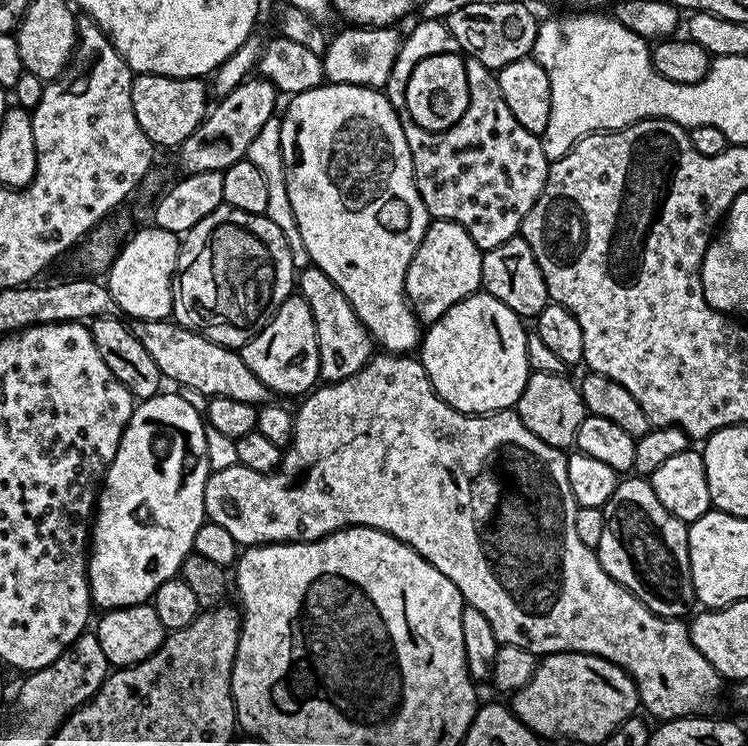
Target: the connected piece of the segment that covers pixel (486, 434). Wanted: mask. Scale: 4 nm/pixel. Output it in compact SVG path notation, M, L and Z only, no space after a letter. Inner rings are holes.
M412 354L373 355L368 364L358 370L358 374L350 374L350 378L333 384L321 383L315 390L307 393L299 404L300 409L295 409L292 422L292 439L275 472L250 470L236 463L234 466L226 466L226 470L218 470L209 475L204 491L204 515L211 523L226 526L237 546L307 542L321 540L323 536L329 536L340 528L377 528L398 538L422 558L429 560L435 568L442 570L442 574L446 574L446 578L450 578L450 582L458 586L465 605L481 611L486 622L490 622L490 630L494 630L501 645L518 646L533 654L585 652L614 662L636 684L640 704L649 712L647 715L657 716L657 721L660 722L679 720L682 716L694 716L709 711L708 707L715 702L716 695L720 692L722 678L716 673L714 666L710 666L710 662L702 658L702 650L694 646L688 633L688 624L683 619L668 620L654 614L633 592L626 590L617 580L610 578L610 574L606 574L600 564L600 557L593 549L582 546L578 530L574 526L574 514L578 505L570 490L570 478L566 474L568 456L561 449L542 442L538 434L530 434L515 410L469 414L451 408L436 393L426 370Z

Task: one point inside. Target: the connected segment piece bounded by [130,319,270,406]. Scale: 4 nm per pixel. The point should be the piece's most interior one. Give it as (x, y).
(190, 359)

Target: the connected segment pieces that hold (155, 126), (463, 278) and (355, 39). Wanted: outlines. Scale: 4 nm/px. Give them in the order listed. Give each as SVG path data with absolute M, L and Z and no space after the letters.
M137 73L131 84L131 106L143 132L155 147L178 148L198 128L210 108L207 83L199 77L178 79L174 76Z
M433 219L406 270L404 295L421 325L433 324L450 306L481 291L482 250L462 226L449 220Z
M344 26L344 29L328 44L328 49L322 52L325 77L333 84L353 84L363 88L384 90L388 87L388 79L394 70L394 62L398 58L398 50L402 39L401 29L396 26L387 28L362 28L359 26Z

